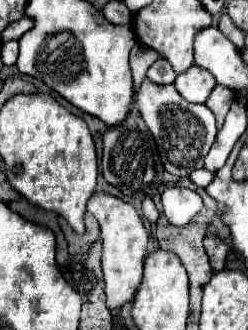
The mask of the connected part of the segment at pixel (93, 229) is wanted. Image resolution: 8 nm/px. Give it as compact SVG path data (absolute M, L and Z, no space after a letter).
M86 212L86 216L84 216L84 222L86 222L86 232L82 234L82 236L78 236L78 234L74 234L66 224L62 226L62 232L64 232L64 236L66 236L66 240L68 240L68 248L70 248L70 254L84 254L96 240L98 240L98 234L100 234L100 228L98 228L98 222L96 222L96 218L90 214L90 212Z

